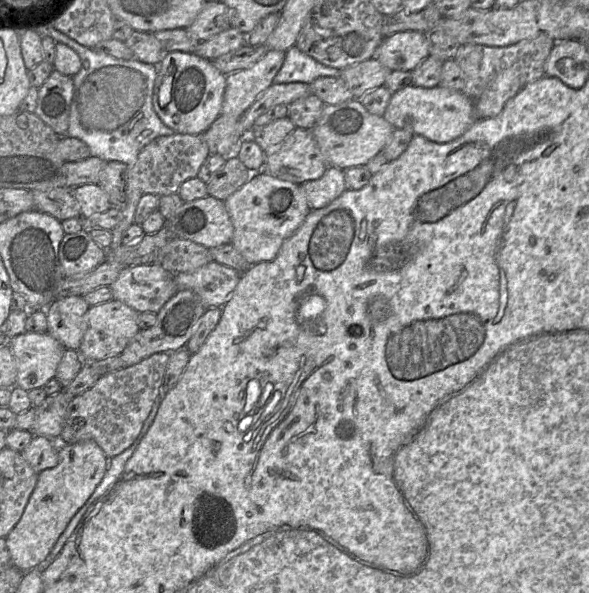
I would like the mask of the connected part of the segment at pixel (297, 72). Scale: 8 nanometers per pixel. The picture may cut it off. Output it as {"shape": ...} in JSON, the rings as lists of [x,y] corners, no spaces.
{"shape":[[[296,45],[285,51],[284,62],[273,79],[275,84],[311,84],[322,76],[340,77],[341,70],[323,65],[311,56],[300,51]]]}

